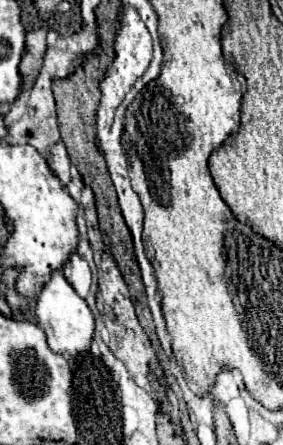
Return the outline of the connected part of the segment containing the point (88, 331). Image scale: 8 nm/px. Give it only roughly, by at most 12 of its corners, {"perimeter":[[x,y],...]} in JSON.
{"perimeter":[[54,271],[34,317],[52,351],[90,349],[94,315]]}

